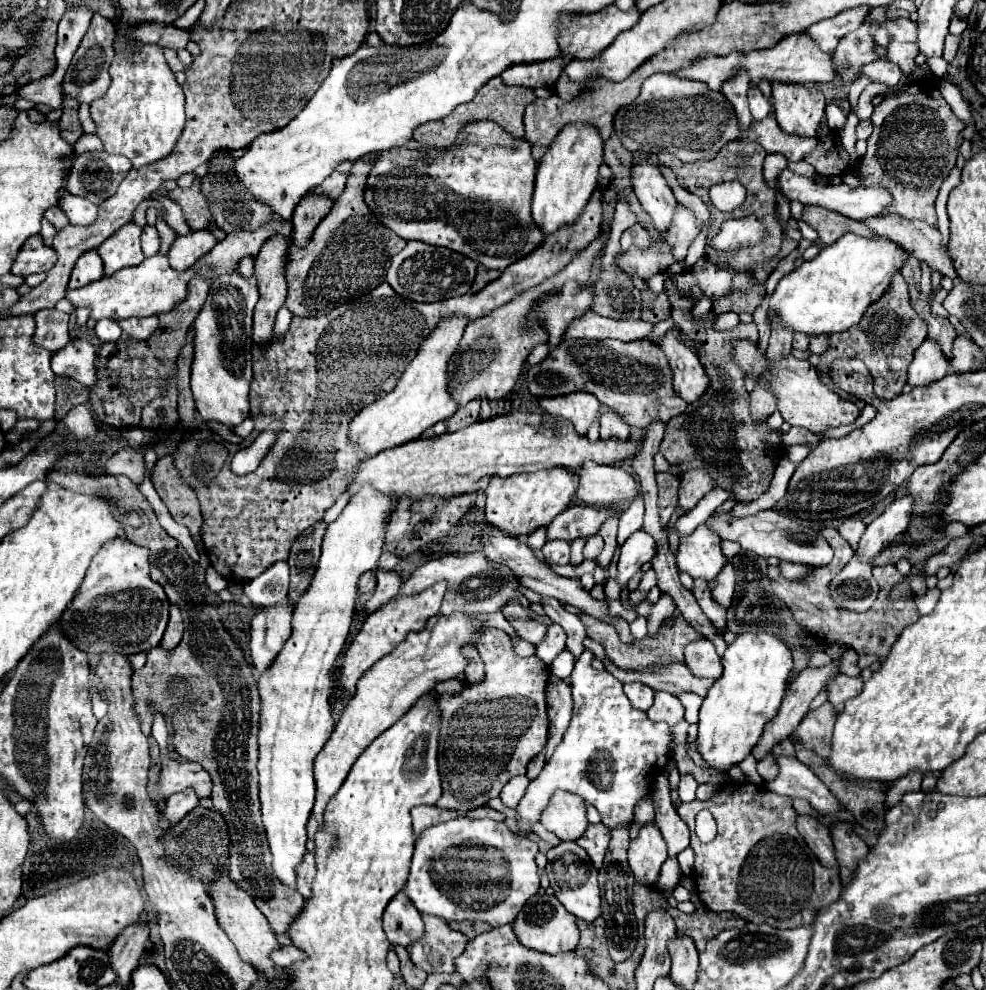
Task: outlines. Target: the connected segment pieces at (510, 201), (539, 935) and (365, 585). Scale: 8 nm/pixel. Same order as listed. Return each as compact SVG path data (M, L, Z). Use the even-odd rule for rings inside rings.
M491 120L465 124L459 134L463 134L463 138L451 148L441 150L439 156L409 148L385 150L373 162L373 170L367 178L365 202L387 228L405 240L443 246L473 258L485 268L505 270L517 262L517 258L531 254L545 240L545 234L537 230L537 224L531 216L537 162L531 158L531 146L527 140L513 138Z
M535 894L533 898L529 898L529 902L517 914L517 918L513 922L513 930L523 946L541 950L541 952L549 952L549 954L575 950L575 946L579 942L577 918L573 914L569 914L553 894Z
M366 572L359 578L359 592L361 595L369 595L375 591L376 577L374 572Z

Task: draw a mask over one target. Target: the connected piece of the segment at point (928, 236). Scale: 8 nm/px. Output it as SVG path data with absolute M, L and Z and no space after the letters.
M899 214L865 218L863 224L869 226L869 230L875 234L891 238L901 248L913 250L913 256L921 262L925 260L933 270L957 280L953 260L949 258L947 250L941 248L941 234L935 226L929 226L921 220L907 220Z

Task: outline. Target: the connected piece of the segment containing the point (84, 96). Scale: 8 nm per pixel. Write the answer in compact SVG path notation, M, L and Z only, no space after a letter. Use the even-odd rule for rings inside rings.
M93 14L91 26L89 26L87 34L83 36L83 40L81 40L73 60L71 60L71 66L65 72L65 80L63 80L65 96L71 96L81 104L91 104L93 100L101 98L107 92L107 88L111 84L109 66L111 66L111 60L115 56L115 50L113 50L113 38L115 36L117 34L115 34L113 24L107 18L103 18L101 14Z

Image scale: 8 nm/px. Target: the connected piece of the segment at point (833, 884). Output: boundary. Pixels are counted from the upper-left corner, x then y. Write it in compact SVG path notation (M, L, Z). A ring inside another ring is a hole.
M729 784L719 788L719 792L715 792L705 802L695 800L691 804L681 804L677 812L691 830L691 848L695 850L693 878L697 884L697 894L709 910L735 912L743 920L753 924L763 924L763 918L765 918L771 926L795 928L795 926L813 924L813 918L817 916L817 912L833 904L841 896L839 870L821 866L817 856L809 850L809 846L805 844L805 840L795 828L797 812L793 808L793 800L789 800L787 796L773 794L769 790L763 790L763 786L757 786L757 784ZM701 810L709 810L717 822L717 838L709 844L699 842L695 834L695 816Z

